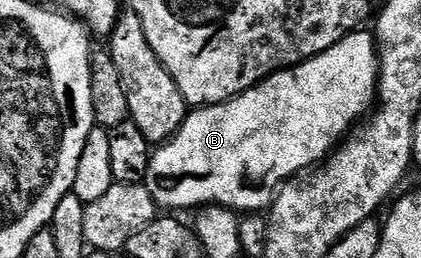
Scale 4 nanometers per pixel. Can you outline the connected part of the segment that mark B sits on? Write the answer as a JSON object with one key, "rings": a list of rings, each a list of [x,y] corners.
{"rings":[[[355,30],[351,32],[339,44],[333,44],[331,48],[326,48],[320,54],[316,54],[312,59],[306,60],[303,64],[298,64],[294,68],[286,68],[283,72],[273,72],[265,80],[261,80],[260,83],[249,88],[247,92],[241,92],[238,96],[231,98],[231,100],[225,100],[222,104],[208,104],[195,107],[187,115],[186,121],[182,123],[178,133],[170,137],[167,143],[153,149],[150,165],[148,166],[148,174],[144,183],[148,191],[152,194],[154,201],[158,203],[159,209],[195,208],[195,210],[201,210],[206,205],[218,205],[224,208],[231,208],[238,214],[262,212],[263,210],[269,209],[270,205],[274,203],[274,198],[278,195],[278,189],[287,180],[292,180],[295,176],[321,165],[329,157],[330,153],[347,139],[351,129],[375,107],[376,93],[380,88],[378,82],[378,74],[380,71],[378,45],[376,43],[375,33],[373,31],[366,31]]]}

